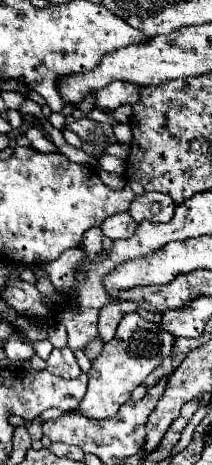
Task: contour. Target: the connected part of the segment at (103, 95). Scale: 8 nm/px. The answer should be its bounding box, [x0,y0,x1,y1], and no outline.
[96,81,138,109]

